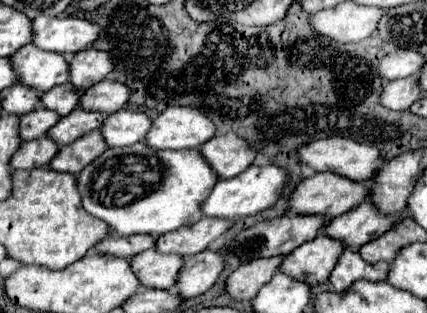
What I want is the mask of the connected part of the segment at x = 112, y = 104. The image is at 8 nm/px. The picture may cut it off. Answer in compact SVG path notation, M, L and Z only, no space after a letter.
M111 78L93 84L93 88L89 88L83 96L81 96L81 108L83 110L95 110L95 112L103 112L103 114L113 114L121 108L127 106L131 96L131 88L127 84L115 82Z

